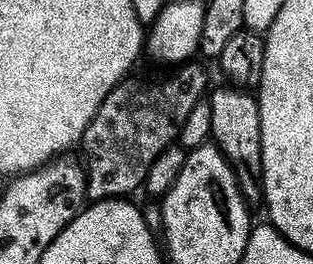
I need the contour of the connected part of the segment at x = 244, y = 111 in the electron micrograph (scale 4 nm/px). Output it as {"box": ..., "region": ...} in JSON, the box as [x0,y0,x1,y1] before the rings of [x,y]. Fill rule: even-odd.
{"box":[208,84,263,208],"region":[[[221,84],[209,91],[208,101],[212,108],[210,138],[229,160],[237,176],[242,197],[248,206],[256,208],[263,203],[262,133],[260,132],[260,108],[258,99],[249,89]]]}

